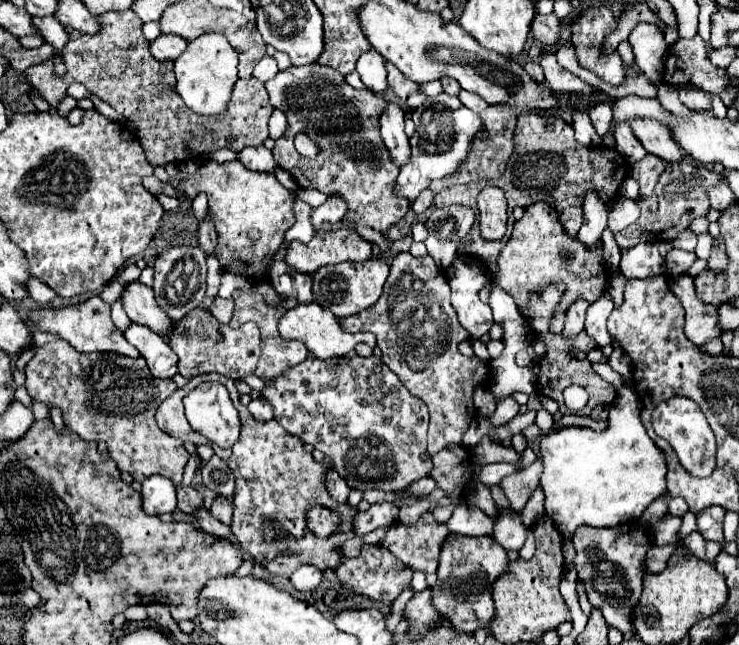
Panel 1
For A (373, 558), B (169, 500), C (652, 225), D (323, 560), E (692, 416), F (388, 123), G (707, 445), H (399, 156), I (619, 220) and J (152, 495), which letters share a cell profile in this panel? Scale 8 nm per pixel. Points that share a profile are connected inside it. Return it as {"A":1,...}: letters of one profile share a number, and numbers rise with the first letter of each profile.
{"A":1,"B":2,"C":3,"D":4,"E":5,"F":6,"G":5,"H":6,"I":7,"J":2}

